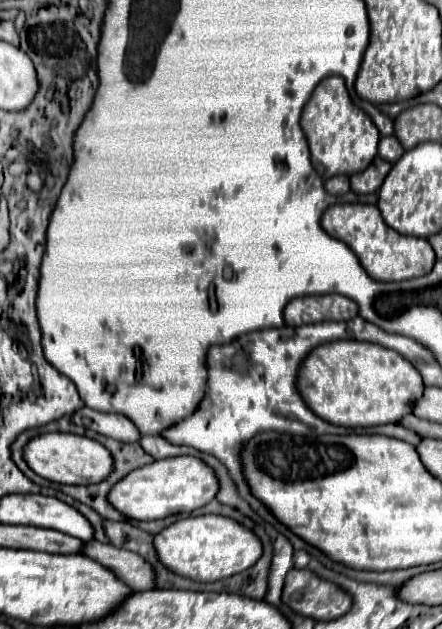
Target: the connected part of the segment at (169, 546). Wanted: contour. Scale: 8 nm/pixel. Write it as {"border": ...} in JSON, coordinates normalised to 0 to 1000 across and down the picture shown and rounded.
{"border":[[[443,819],[380,835],[348,851],[348,873],[362,895],[389,911],[452,927],[498,924],[538,908],[557,908],[593,882],[593,866],[575,847],[529,825],[498,819]]]}

